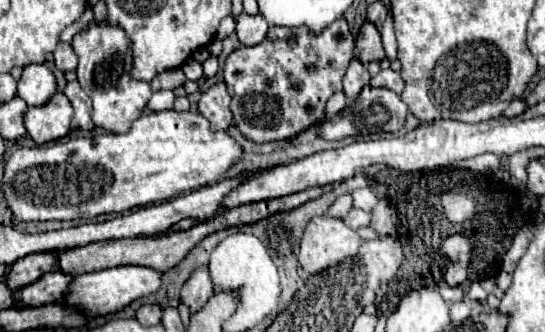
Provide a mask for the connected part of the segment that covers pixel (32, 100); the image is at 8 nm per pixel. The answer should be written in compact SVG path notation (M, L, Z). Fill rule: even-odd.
M29 64L23 68L23 74L17 82L17 96L23 98L29 106L45 104L57 90L53 72L43 64Z

